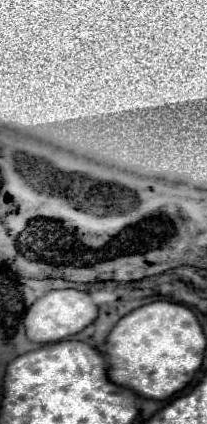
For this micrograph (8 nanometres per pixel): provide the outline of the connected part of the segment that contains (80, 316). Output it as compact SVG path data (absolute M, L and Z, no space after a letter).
M62 289L62 291L48 291L44 297L40 297L24 317L26 337L34 343L56 343L70 335L80 333L84 327L88 327L98 317L98 307L92 301L92 297L78 289Z

